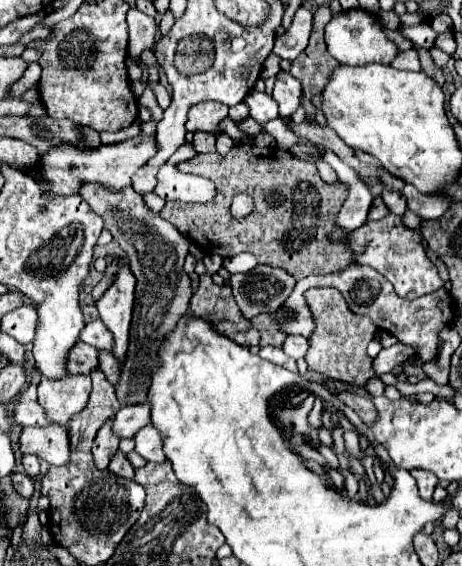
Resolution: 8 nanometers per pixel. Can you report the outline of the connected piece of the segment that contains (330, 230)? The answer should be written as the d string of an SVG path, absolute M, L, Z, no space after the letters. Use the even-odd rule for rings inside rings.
M237 143L225 157L219 153L201 153L201 155L195 155L191 161L181 163L181 169L185 173L193 173L193 175L211 179L217 185L217 197L207 205L171 201L171 203L165 203L165 207L159 215L163 219L167 219L169 223L173 223L179 229L179 233L187 235L193 243L197 243L203 253L233 257L241 251L249 251L259 259L259 263L281 267L295 279L301 279L311 273L323 275L323 273L341 271L353 263L353 253L345 247L345 231L337 229L337 225L333 223L333 217L337 215L343 201L347 199L347 185L341 181L335 181L333 185L325 183L319 177L315 165L305 163L283 149L276 149L275 153L269 147L261 148L254 144ZM239 191L249 193L255 199L255 211L249 217L235 221L229 213L229 207L231 207L233 197Z

